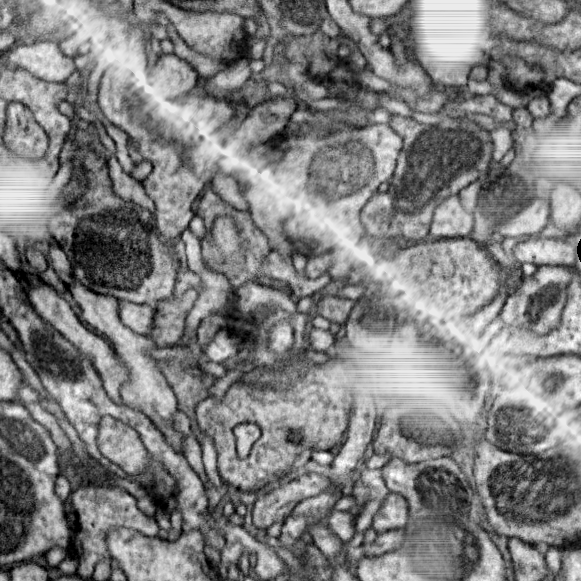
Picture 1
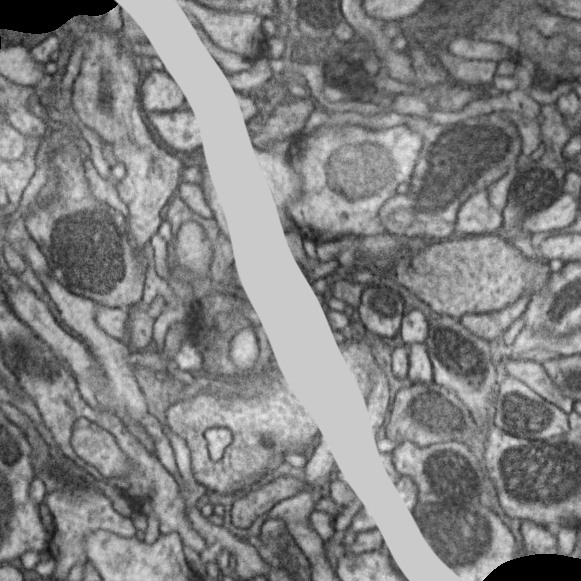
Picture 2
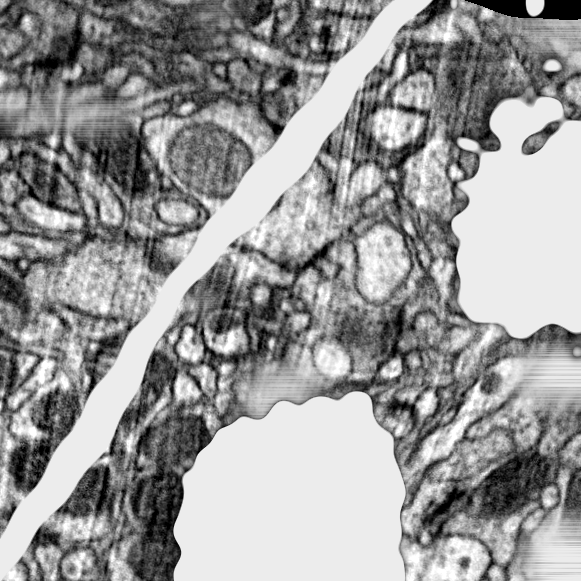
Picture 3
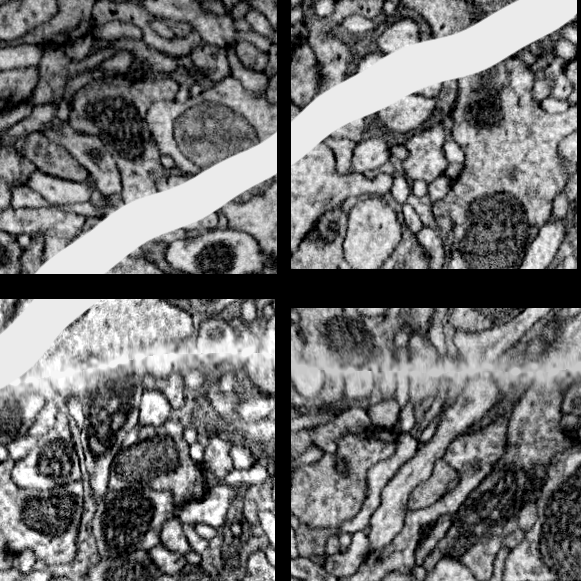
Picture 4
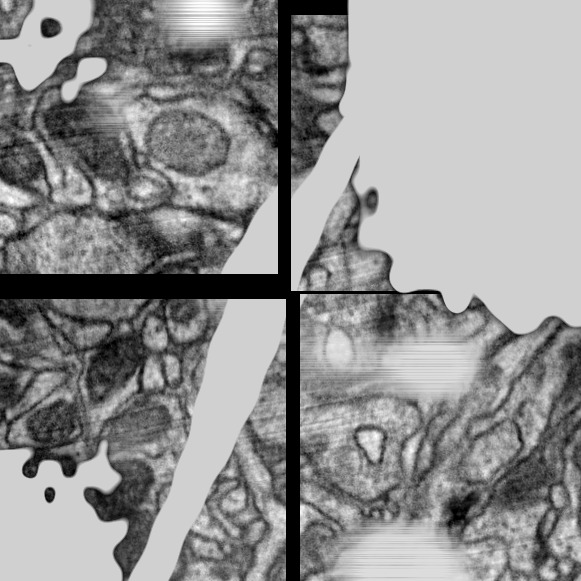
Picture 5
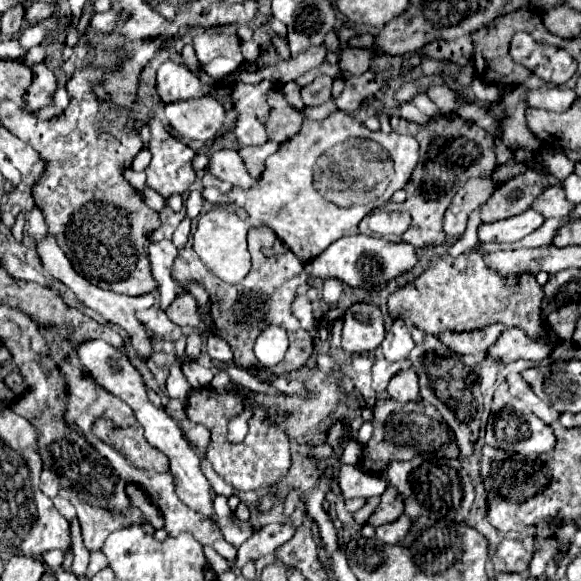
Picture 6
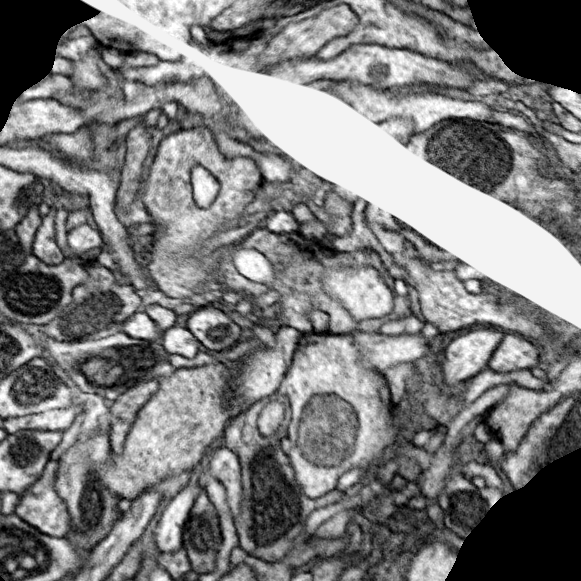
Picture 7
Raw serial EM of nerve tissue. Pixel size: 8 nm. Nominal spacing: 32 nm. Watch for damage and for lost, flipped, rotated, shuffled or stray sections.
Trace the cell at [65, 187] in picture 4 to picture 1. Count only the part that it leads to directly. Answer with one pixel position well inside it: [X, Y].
[532, 221]

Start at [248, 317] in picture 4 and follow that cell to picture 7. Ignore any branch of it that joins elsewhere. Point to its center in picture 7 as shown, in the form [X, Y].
[266, 338]

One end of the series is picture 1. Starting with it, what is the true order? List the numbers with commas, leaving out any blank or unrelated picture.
1, 2, 5, 7, 3, 6, 4

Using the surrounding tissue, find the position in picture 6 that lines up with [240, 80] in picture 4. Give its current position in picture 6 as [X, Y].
[329, 112]

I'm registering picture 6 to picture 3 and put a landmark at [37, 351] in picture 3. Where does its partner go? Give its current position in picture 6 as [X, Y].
[524, 365]

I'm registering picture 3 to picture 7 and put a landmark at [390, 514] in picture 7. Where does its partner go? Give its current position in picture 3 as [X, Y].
[186, 52]

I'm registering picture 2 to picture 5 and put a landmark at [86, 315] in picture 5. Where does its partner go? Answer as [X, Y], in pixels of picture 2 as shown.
[485, 309]

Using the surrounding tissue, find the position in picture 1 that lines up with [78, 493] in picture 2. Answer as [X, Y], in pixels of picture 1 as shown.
[103, 491]

